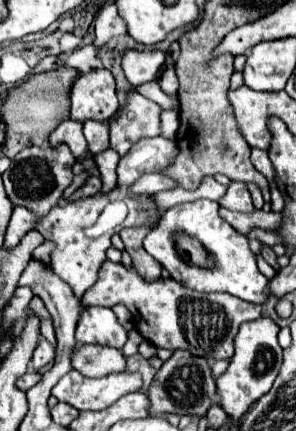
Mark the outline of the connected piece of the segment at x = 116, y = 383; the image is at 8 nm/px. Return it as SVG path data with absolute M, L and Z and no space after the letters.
M71 369L55 387L53 395L73 405L79 411L101 411L113 405L121 395L135 393L143 385L139 373L115 373L99 379L89 379L79 375L79 371Z

